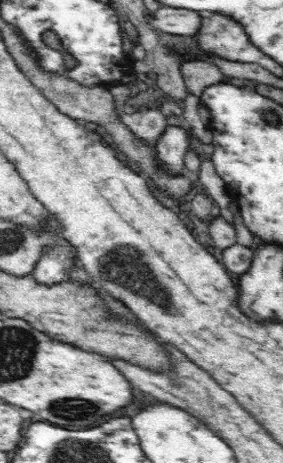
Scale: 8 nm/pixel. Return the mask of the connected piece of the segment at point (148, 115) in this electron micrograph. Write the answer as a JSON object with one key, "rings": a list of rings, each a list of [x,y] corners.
{"rings":[[[140,107],[136,113],[132,115],[124,115],[121,117],[123,123],[128,127],[130,133],[138,136],[140,140],[155,147],[157,139],[163,135],[167,127],[167,121],[164,113],[159,107]]]}

